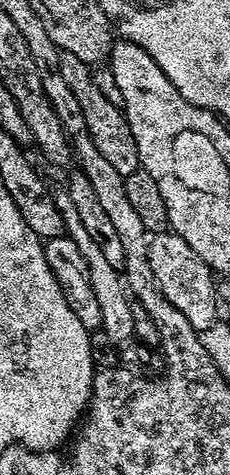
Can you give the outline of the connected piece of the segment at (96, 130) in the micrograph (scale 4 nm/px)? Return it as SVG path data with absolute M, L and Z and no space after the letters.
M60 52L59 70L65 79L65 83L69 83L69 91L73 91L74 97L77 98L77 104L81 106L81 111L85 115L85 124L89 126L89 135L93 135L93 143L97 143L97 151L101 151L101 156L123 178L131 173L140 172L137 143L133 139L133 131L129 131L127 114L123 112L122 108L113 106L108 99L105 99L104 95L101 95L100 88L94 82L92 66L86 65L81 59L77 59L77 55Z

